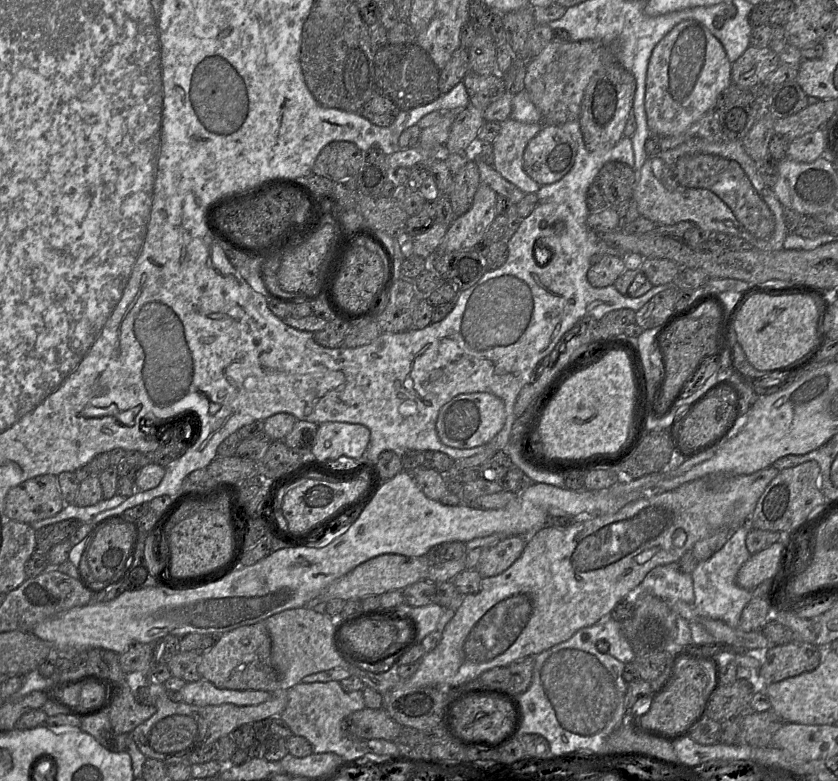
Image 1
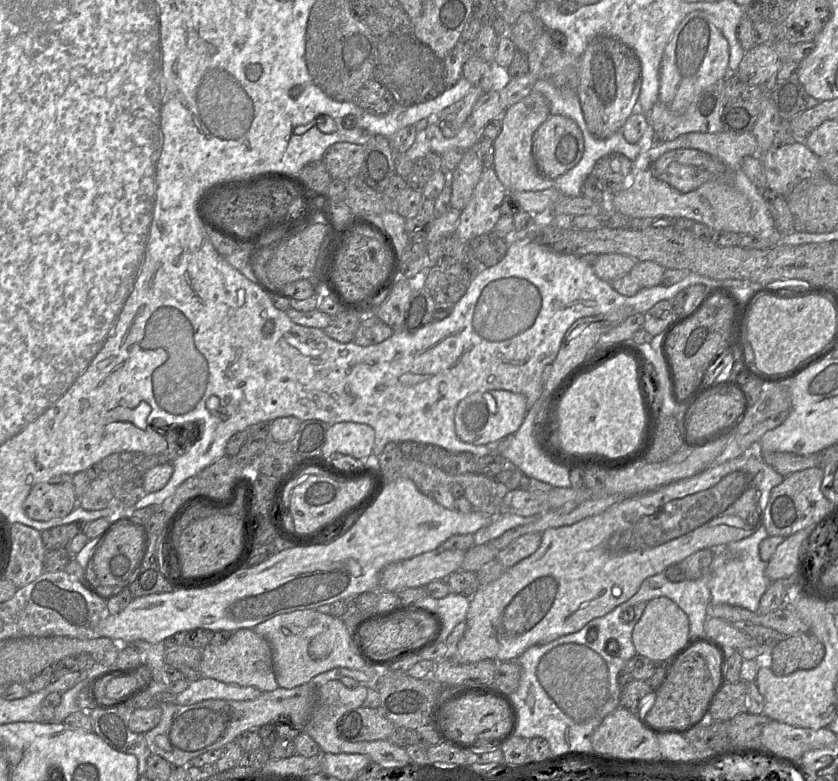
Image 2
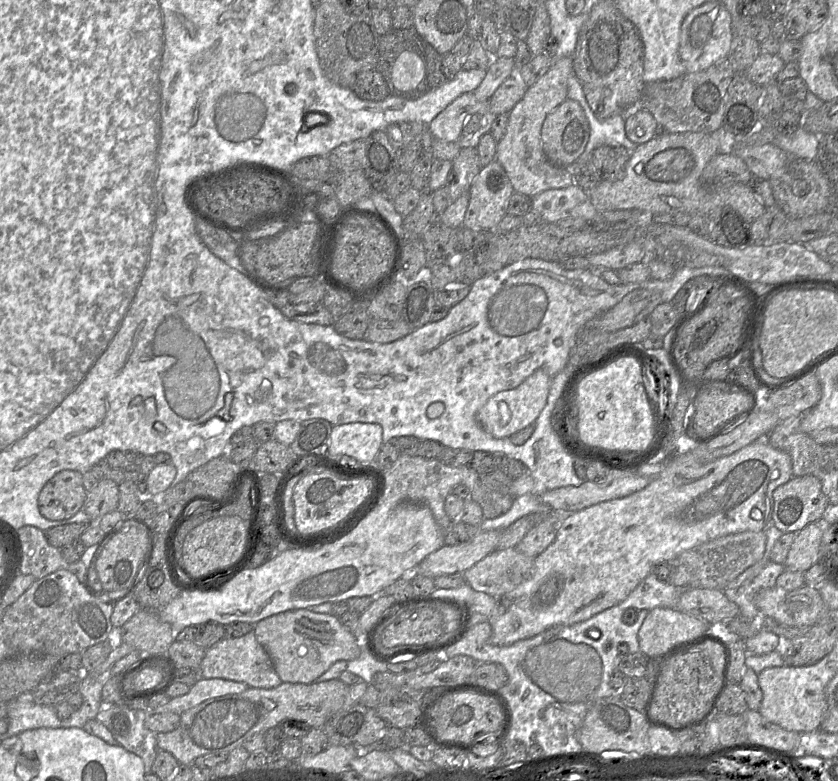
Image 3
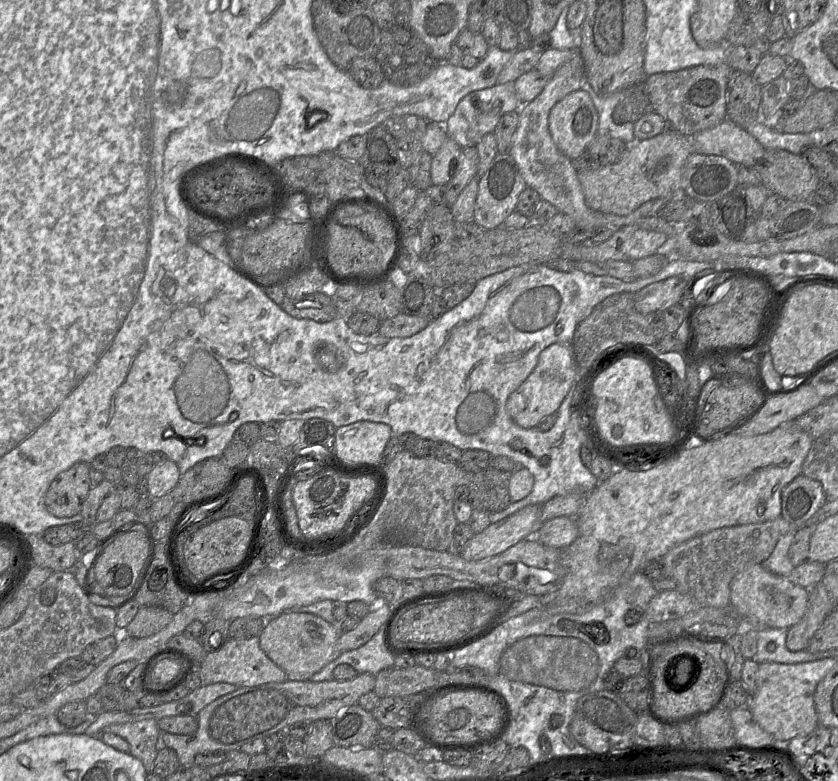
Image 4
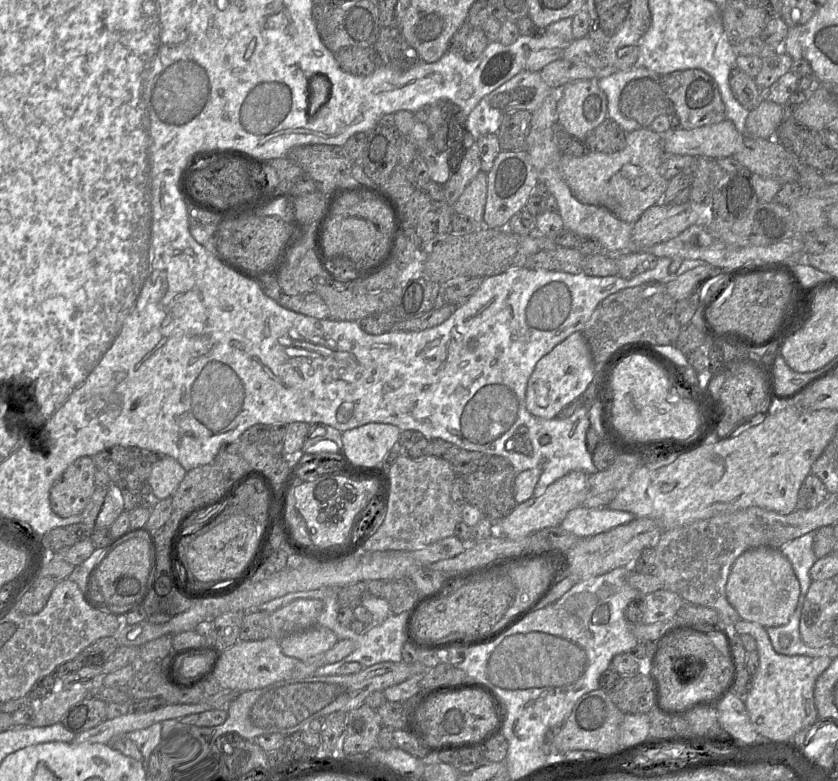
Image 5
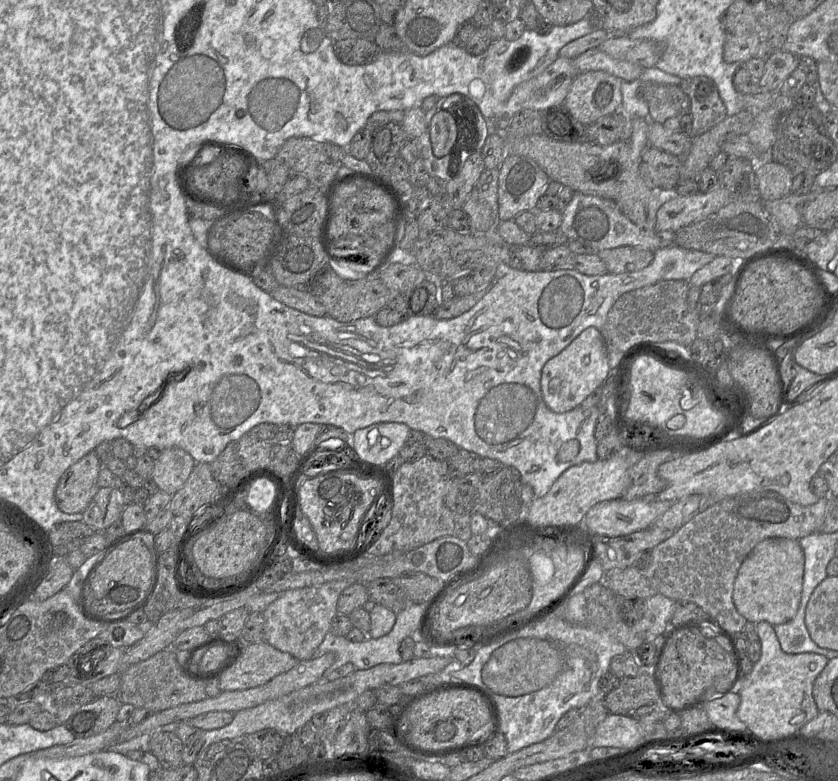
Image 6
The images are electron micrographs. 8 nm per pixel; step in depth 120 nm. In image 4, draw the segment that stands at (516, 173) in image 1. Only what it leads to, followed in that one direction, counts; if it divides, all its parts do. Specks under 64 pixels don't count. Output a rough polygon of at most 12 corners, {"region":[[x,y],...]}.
{"region":[[577,48],[519,109],[509,155],[527,187],[585,230],[608,228],[548,128],[586,81]]}

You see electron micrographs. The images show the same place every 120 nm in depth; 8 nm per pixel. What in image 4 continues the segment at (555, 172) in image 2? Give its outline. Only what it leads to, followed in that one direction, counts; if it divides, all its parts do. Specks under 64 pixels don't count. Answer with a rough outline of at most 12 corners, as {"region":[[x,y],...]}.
{"region":[[586,91],[556,103],[548,128],[570,160],[586,151],[598,112]]}

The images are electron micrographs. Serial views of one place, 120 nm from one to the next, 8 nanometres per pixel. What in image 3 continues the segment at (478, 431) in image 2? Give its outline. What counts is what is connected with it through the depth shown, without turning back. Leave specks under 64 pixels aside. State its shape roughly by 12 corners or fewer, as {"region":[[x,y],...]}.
{"region":[[538,369],[518,387],[493,395],[478,423],[509,438],[536,421],[552,378]]}

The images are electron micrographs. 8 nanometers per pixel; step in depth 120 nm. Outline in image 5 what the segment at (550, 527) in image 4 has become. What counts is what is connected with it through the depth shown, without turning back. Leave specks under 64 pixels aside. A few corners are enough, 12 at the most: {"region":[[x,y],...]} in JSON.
{"region":[[579,506],[560,527],[589,537],[627,524],[630,512]]}

